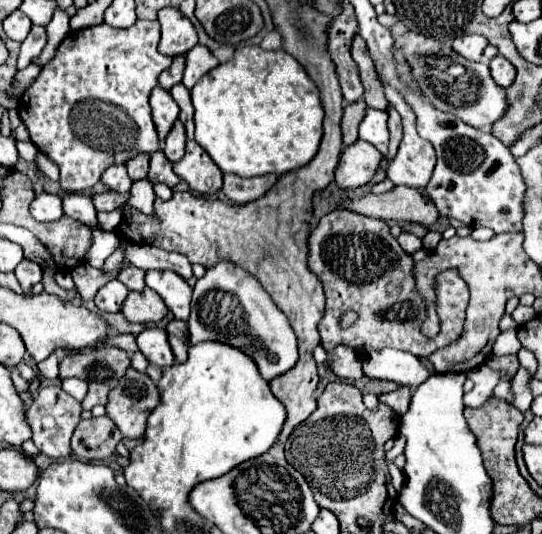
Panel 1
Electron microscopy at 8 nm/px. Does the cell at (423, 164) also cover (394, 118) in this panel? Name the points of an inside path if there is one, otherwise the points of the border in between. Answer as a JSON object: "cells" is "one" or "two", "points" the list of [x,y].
{"cells":"two","points":[[389,163],[397,155],[399,144],[403,139],[401,115],[390,105]]}

